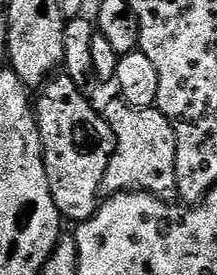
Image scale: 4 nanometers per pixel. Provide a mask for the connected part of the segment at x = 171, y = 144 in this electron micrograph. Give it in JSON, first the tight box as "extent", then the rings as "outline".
{"extent":[102,101,177,201],"outline":[[[124,101],[116,102],[103,107],[105,120],[111,125],[117,144],[115,153],[107,165],[107,173],[103,177],[102,192],[111,196],[124,191],[145,191],[166,201],[176,200],[177,138],[171,121],[167,121],[167,117],[163,117],[163,113],[156,107],[132,107]]]}

